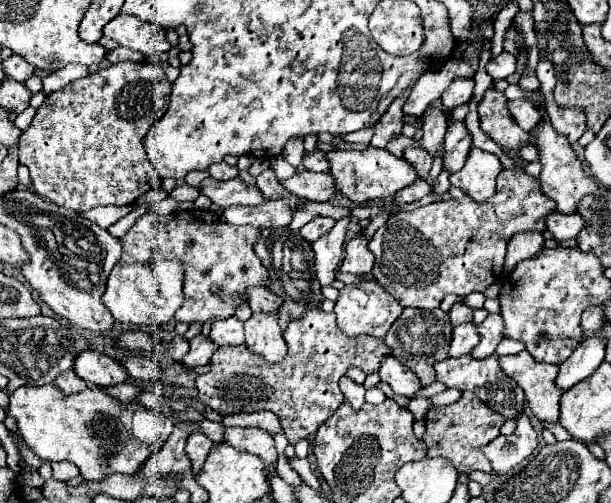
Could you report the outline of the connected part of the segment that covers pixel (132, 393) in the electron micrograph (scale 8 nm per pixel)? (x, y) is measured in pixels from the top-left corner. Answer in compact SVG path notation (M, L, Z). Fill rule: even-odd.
M118 384L118 386L106 386L106 388L102 388L106 394L110 394L112 398L118 398L118 400L122 400L122 402L136 402L136 394L140 392L136 386L132 386L132 384Z

